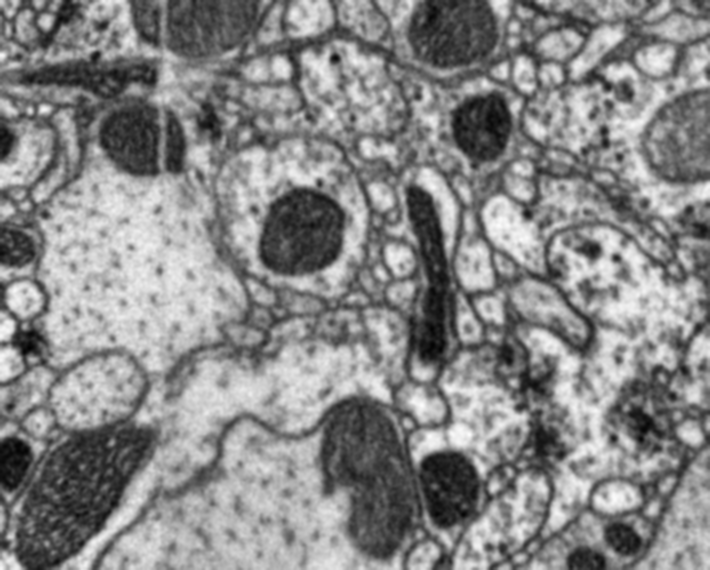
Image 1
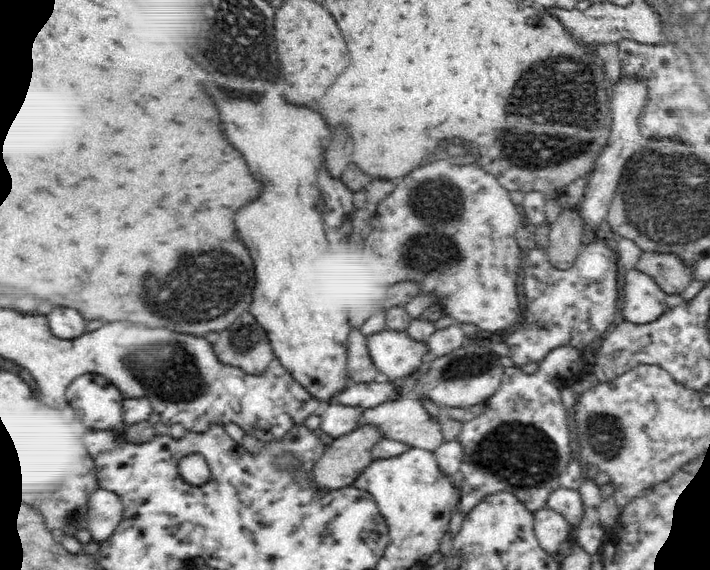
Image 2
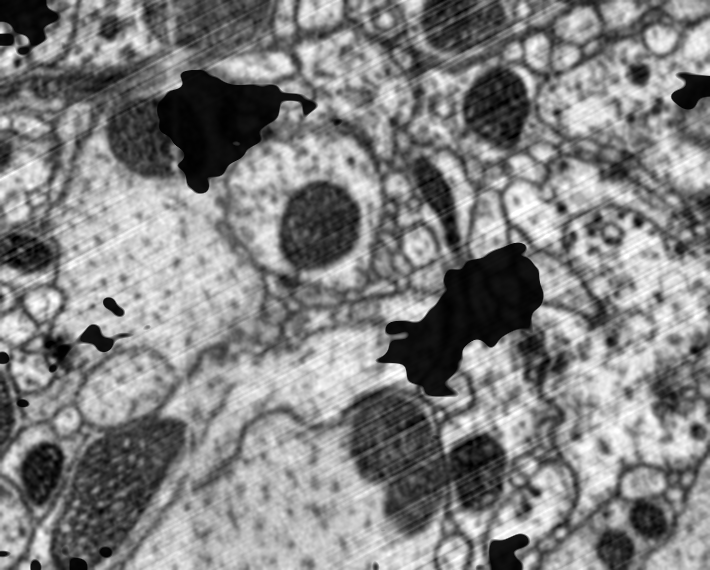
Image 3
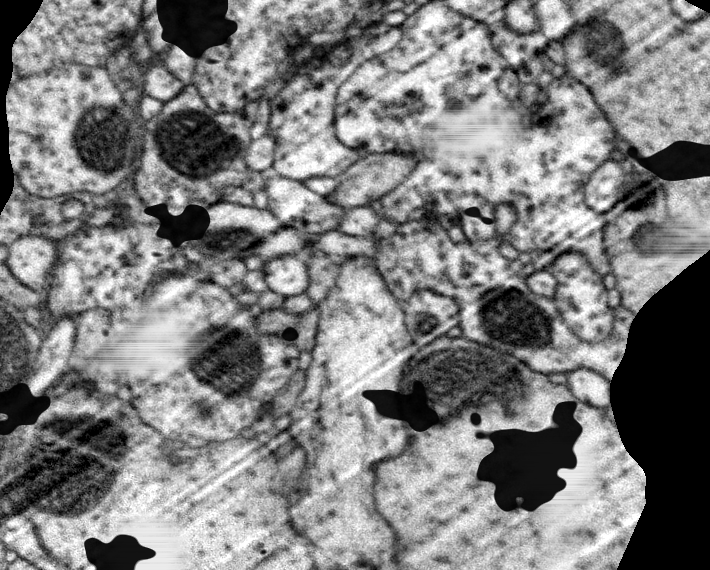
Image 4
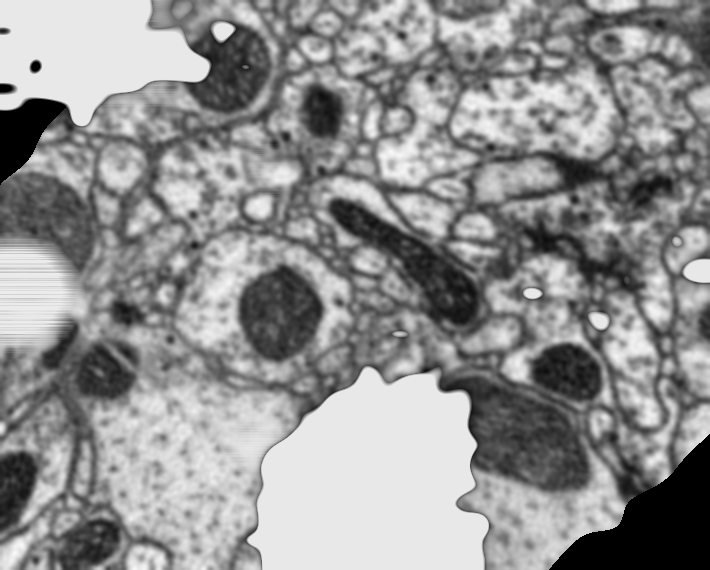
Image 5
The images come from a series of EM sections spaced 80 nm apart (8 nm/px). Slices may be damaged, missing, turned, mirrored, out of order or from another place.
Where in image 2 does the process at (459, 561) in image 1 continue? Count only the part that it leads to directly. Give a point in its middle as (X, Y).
(97, 404)

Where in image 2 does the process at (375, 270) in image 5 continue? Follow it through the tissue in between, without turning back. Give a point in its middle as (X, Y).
(396, 357)

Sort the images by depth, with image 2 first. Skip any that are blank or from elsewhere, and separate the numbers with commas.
2, 4, 3, 1, 5

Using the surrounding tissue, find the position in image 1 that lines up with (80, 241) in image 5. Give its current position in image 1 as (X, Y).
(222, 37)

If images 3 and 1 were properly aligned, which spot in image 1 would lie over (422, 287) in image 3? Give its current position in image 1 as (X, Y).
(403, 296)

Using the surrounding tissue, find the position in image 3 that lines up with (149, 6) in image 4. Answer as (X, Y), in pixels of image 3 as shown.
(603, 0)

